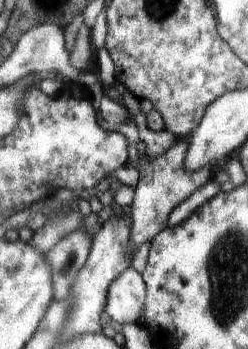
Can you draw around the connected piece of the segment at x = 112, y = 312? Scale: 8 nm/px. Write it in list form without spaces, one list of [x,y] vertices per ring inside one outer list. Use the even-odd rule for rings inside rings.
[[[129,267],[111,283],[104,312],[111,321],[122,326],[136,324],[144,309],[145,299],[146,286],[142,275]]]

